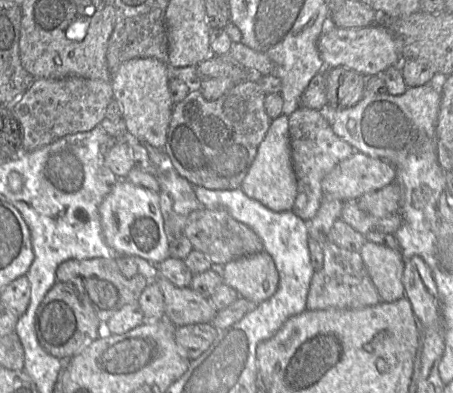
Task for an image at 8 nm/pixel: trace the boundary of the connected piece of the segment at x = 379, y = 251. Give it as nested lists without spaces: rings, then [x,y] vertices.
[[[365,242],[359,253],[382,302],[404,297],[404,258],[400,250]]]

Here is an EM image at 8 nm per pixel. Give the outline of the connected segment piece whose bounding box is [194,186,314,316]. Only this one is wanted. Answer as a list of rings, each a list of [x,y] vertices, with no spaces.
[[[194,186],[194,190],[197,199],[205,208],[225,209],[234,219],[250,227],[261,239],[264,248],[263,251],[266,251],[272,257],[279,274],[279,284],[276,292],[270,298],[260,303],[262,309],[267,309],[267,312],[279,314],[279,316],[280,313],[289,307],[297,308],[297,315],[306,310],[307,295],[314,274],[308,249],[308,223],[296,216],[291,210],[274,212],[268,209],[257,200],[248,197],[240,187],[234,190],[210,190],[202,186]]]

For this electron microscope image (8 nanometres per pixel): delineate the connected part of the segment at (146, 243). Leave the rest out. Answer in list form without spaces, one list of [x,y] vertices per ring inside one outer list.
[[[119,179],[99,206],[99,214],[103,238],[119,256],[139,256],[155,265],[169,257],[158,193]]]

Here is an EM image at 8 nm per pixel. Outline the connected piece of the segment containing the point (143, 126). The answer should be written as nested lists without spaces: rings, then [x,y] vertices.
[[[134,58],[123,62],[112,73],[110,82],[130,135],[144,145],[164,149],[174,106],[168,85],[168,64],[155,58]]]

